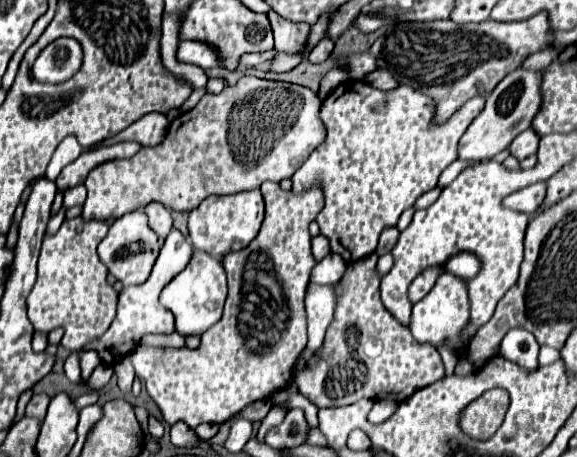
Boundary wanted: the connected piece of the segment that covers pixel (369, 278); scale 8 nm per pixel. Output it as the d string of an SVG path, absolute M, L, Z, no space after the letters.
M370 254L365 258L349 264L343 274L343 278L339 280L335 292L337 292L337 306L335 306L335 314L333 314L333 322L325 332L325 340L323 340L323 350L319 356L319 362L309 368L303 366L297 372L295 384L297 390L311 400L317 408L335 408L335 406L349 406L355 404L363 398L369 400L383 400L383 398L391 398L397 402L407 400L409 396L413 396L417 390L435 384L437 380L441 380L445 376L445 368L443 362L439 360L439 352L435 350L433 344L421 344L417 342L411 332L401 326L383 306L381 296L379 296L379 288L381 288L381 276L377 274L375 267L379 256Z

